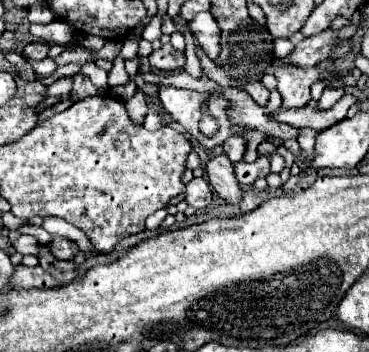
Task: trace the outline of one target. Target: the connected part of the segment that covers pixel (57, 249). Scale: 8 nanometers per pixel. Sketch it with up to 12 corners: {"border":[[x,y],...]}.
{"border":[[54,236],[48,250],[58,260],[70,260],[78,246]]}

